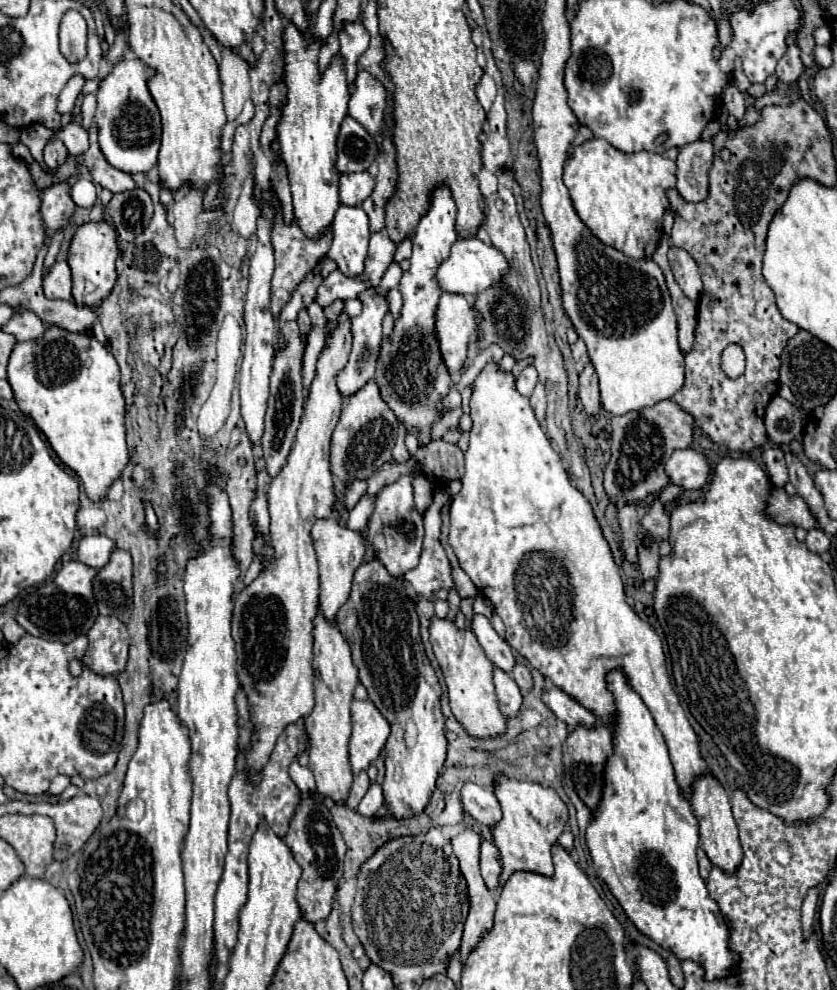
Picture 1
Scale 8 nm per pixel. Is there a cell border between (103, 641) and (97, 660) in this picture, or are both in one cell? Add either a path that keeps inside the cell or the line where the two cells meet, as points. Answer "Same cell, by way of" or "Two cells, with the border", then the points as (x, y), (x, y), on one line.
Same cell, by way of (100, 651)

